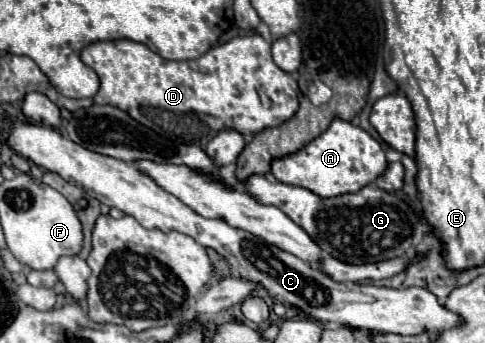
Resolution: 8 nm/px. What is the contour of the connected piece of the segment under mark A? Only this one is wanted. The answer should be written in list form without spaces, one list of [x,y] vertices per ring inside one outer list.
[[[335,118],[321,136],[311,140],[299,152],[275,160],[271,172],[283,184],[301,186],[321,198],[331,198],[361,190],[363,186],[383,176],[385,168],[387,158],[381,144],[375,138],[371,138],[363,128],[353,126],[351,122],[345,122],[341,118]]]

